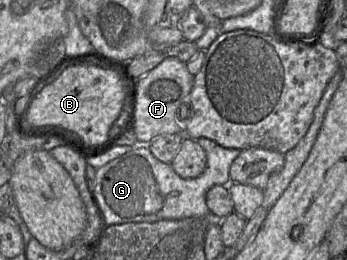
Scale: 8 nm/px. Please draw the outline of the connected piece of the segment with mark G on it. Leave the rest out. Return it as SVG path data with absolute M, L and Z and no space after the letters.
M205 137L194 140L202 146L207 157L204 172L196 178L186 179L179 176L170 163L157 159L148 145L133 145L132 150L96 170L93 193L103 211L106 229L109 225L130 222L211 216L206 204L206 193L214 185L228 186L231 182L231 164L242 150L223 147Z

